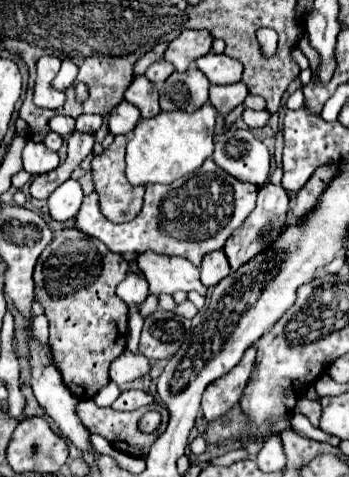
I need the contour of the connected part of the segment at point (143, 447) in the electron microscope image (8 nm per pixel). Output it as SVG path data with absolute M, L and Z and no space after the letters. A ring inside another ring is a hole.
M82 400L78 404L78 416L80 416L82 424L90 432L96 432L102 438L106 438L116 450L126 448L126 452L130 452L130 454L134 454L138 458L146 458L144 454L148 452L150 444L156 440L158 432L156 434L142 434L136 428L136 422L150 408L162 414L160 432L164 432L166 424L168 424L168 410L162 404L158 404L158 402L152 402L150 406L138 408L134 412L116 412L112 408L100 408L92 400Z

